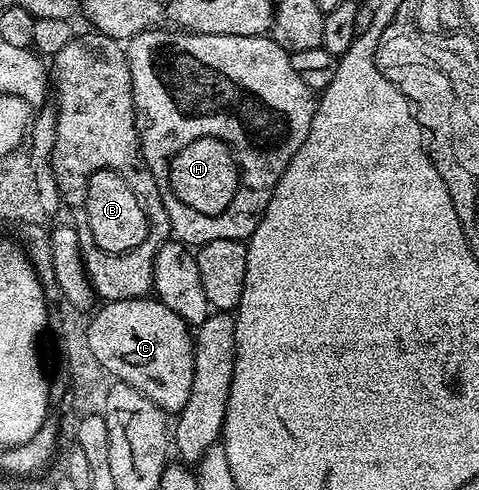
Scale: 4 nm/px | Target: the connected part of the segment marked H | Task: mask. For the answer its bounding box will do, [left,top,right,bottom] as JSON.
[166,136,240,216]

